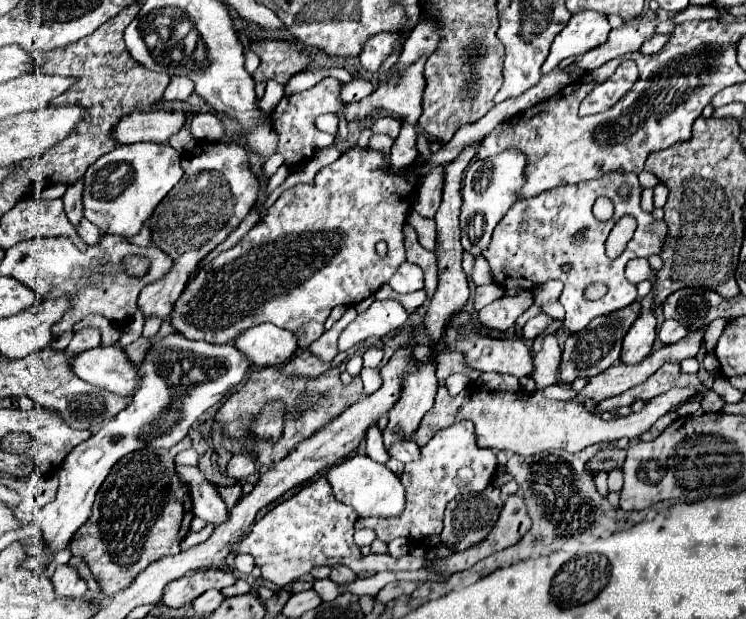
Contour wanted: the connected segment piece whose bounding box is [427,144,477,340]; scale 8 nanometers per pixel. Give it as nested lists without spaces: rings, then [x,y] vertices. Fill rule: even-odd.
[[[477,144],[463,150],[447,168],[445,172],[445,188],[443,188],[443,202],[437,210],[435,222],[437,222],[437,248],[435,248],[435,256],[437,256],[437,264],[439,264],[439,286],[437,292],[427,308],[427,328],[429,328],[429,336],[431,340],[439,340],[443,328],[445,328],[445,320],[449,320],[451,314],[459,312],[459,308],[463,308],[469,300],[469,282],[467,276],[461,268],[461,256],[463,256],[463,248],[459,244],[459,208],[461,208],[461,176],[463,170],[467,168],[467,164],[471,162],[471,158],[477,152]]]

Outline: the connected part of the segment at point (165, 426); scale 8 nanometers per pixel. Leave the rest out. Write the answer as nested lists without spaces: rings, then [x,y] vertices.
[[[171,334],[153,344],[141,364],[143,384],[135,392],[131,404],[113,420],[105,422],[89,440],[77,444],[57,470],[57,500],[49,502],[35,514],[35,522],[45,536],[45,550],[61,550],[67,546],[79,526],[91,516],[95,494],[111,468],[129,452],[143,448],[171,448],[189,434],[191,424],[239,382],[243,382],[249,362],[233,344],[209,344],[189,340],[183,334]]]

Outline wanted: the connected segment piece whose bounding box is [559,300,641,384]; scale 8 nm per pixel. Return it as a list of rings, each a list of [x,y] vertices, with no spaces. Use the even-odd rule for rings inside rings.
[[[633,302],[629,308],[621,308],[619,312],[611,312],[607,316],[597,316],[595,320],[591,320],[591,324],[587,324],[585,330],[577,332],[577,334],[569,334],[567,342],[565,342],[565,350],[563,350],[563,358],[561,358],[561,366],[559,366],[559,378],[561,382],[573,382],[573,378],[583,376],[583,378],[591,378],[597,376],[601,372],[605,372],[613,362],[619,360],[619,348],[621,348],[621,340],[627,334],[627,328],[635,322],[635,318],[639,316],[641,310],[641,302]]]

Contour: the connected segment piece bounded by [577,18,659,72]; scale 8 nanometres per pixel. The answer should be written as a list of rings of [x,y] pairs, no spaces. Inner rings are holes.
[[[641,18],[641,20],[635,20],[631,24],[623,24],[615,30],[611,30],[607,44],[583,54],[581,60],[577,62],[577,66],[581,70],[589,72],[593,68],[599,68],[607,60],[613,60],[613,58],[619,58],[627,52],[639,50],[643,46],[643,42],[655,34],[657,24],[659,24],[657,18]]]

